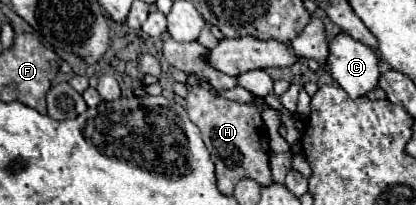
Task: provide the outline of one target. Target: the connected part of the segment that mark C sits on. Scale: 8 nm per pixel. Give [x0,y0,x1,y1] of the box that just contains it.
[328,33,380,99]

